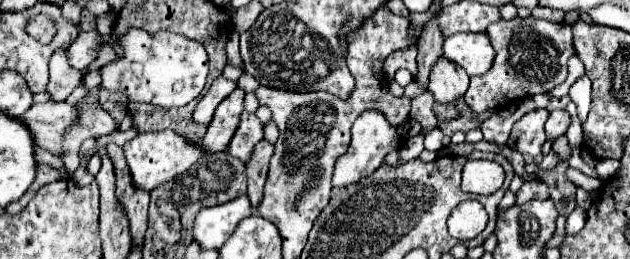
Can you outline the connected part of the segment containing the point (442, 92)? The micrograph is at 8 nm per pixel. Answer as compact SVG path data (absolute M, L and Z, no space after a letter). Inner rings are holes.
M443 55L435 61L429 77L429 91L435 95L437 103L447 103L463 95L469 87L469 75L463 73L451 61L443 61Z

